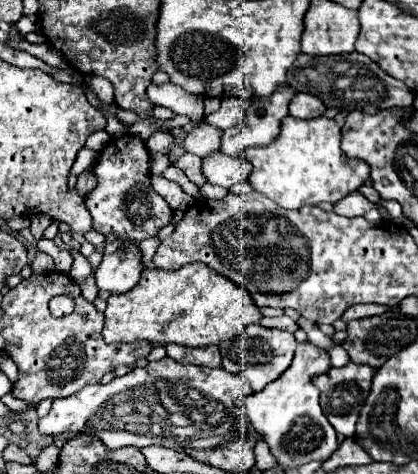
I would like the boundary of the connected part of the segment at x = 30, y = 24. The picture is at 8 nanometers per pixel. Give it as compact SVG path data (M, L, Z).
M24 16L24 18L20 18L20 20L16 22L16 28L18 28L20 32L24 32L24 34L36 32L36 30L38 30L38 18L36 18L36 16Z

